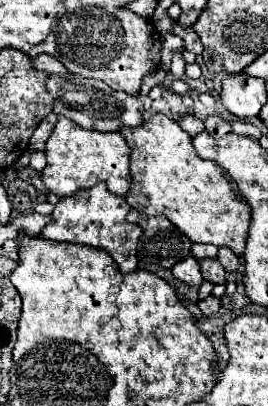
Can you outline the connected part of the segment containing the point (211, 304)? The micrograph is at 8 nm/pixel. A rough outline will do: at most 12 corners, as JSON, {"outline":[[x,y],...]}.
{"outline":[[214,295],[198,303],[204,317],[216,315],[220,299]]}

